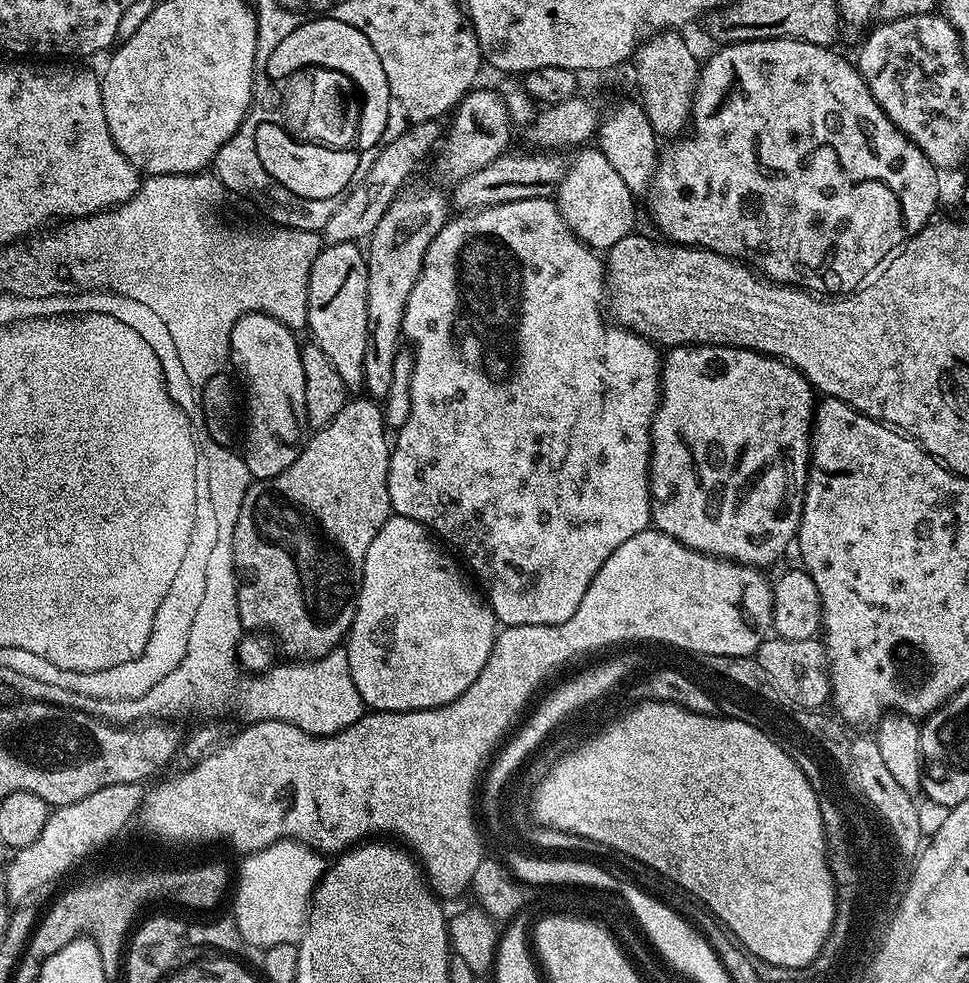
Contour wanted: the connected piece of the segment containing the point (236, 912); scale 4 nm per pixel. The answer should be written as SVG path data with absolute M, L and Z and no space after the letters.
M291 838L279 840L243 857L240 873L235 873L236 897L230 916L236 920L245 945L263 950L279 944L296 944L308 922L308 909L316 885L326 871L326 860L307 844Z

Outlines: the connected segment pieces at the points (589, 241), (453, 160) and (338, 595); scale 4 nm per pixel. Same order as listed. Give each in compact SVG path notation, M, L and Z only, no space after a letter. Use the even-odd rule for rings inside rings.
M584 146L576 154L564 171L562 182L554 189L556 208L562 214L566 226L570 226L572 233L589 248L613 248L633 231L632 223L636 220L636 204L632 201L635 200L634 194L614 171L614 166L606 162L599 147Z
M473 87L472 91L456 105L451 113L452 125L446 128L446 139L439 149L435 160L438 164L436 172L445 176L449 182L455 182L482 170L482 166L490 166L498 157L509 151L514 125L508 116L508 105L499 91L488 88Z
M360 398L349 399L348 403L342 406L342 410L338 410L336 417L326 427L315 429L309 435L304 449L298 454L298 458L294 458L294 462L290 462L286 471L269 480L257 480L249 484L248 493L242 498L242 506L238 510L238 522L234 526L232 565L236 568L236 601L238 602L240 627L256 634L271 634L279 651L281 648L288 655L285 657L296 662L317 660L330 654L335 648L341 647L342 641L347 637L348 629L354 622L356 600L360 596L360 583L364 573L366 550L370 550L370 542L374 542L378 530L382 530L388 517L393 515L390 490L388 489L390 440L389 437L388 440L384 437L386 434L384 410L375 399L356 399Z

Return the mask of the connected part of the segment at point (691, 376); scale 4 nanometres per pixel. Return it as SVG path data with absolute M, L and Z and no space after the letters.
M686 344L671 349L660 370L660 405L652 419L652 465L648 485L652 491L651 527L696 552L733 560L735 564L772 564L788 547L793 547L800 518L804 514L804 487L808 481L808 457L812 439L812 417L818 403L809 380L792 364L748 348L729 348L726 344Z

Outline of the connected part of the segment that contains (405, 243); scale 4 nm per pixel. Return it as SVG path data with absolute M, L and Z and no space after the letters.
M412 188L401 191L396 201L382 214L382 222L374 226L366 241L368 277L366 278L366 358L364 359L364 388L372 398L384 398L393 381L393 365L397 352L402 348L404 331L404 307L410 298L410 290L424 265L424 255L436 235L450 219L450 200L440 188Z

